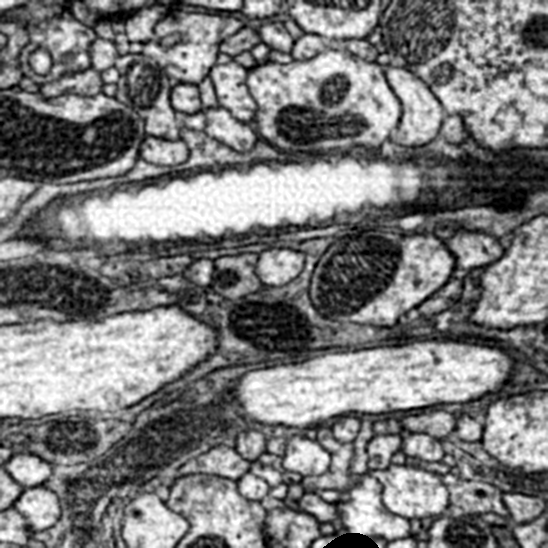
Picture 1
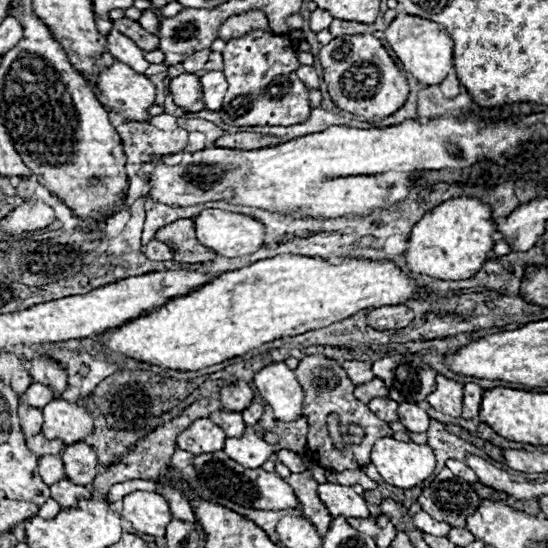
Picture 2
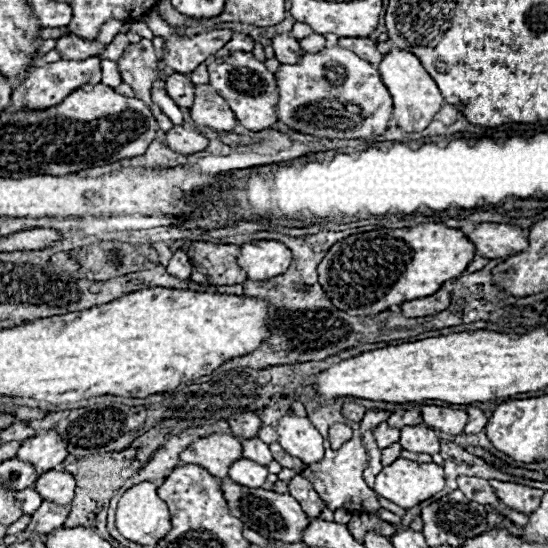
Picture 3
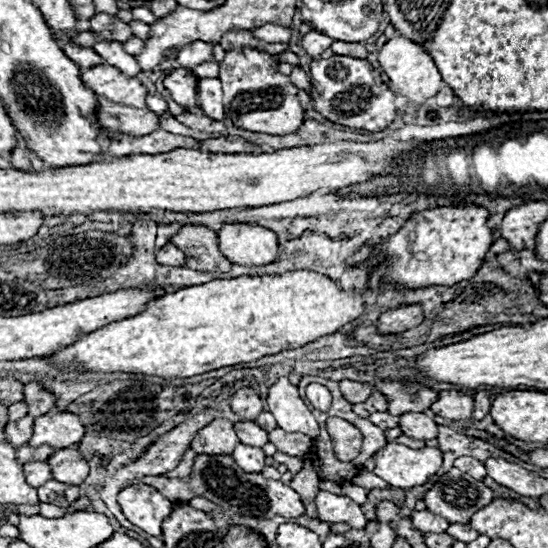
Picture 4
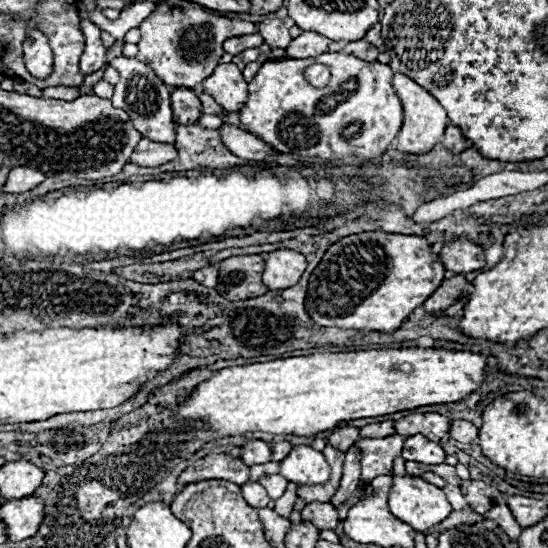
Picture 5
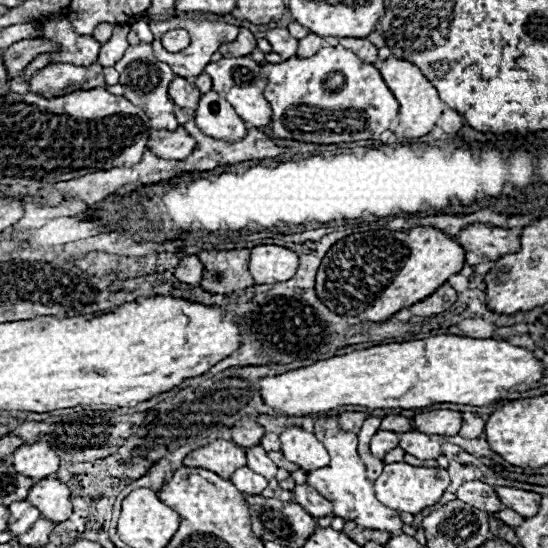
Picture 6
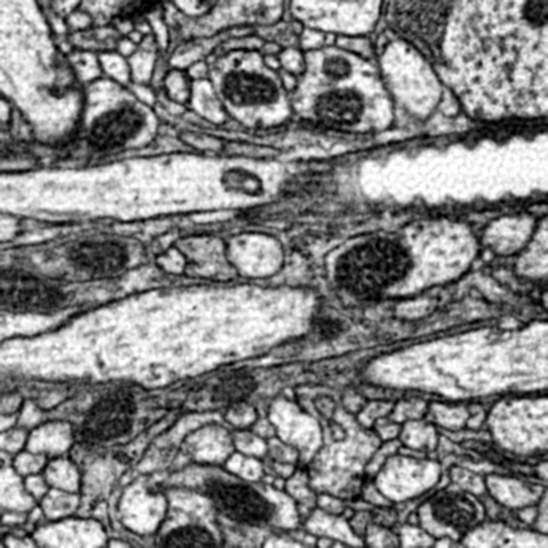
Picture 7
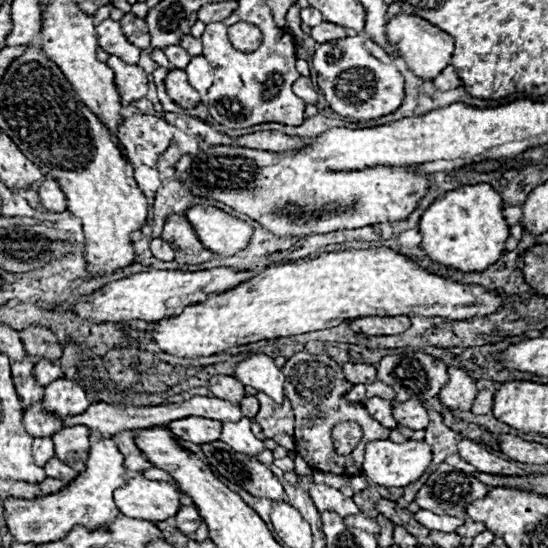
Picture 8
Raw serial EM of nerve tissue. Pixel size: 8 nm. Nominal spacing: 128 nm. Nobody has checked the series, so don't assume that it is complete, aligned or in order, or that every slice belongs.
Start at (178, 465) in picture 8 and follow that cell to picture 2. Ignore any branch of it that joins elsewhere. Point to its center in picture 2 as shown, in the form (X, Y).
(236, 547)

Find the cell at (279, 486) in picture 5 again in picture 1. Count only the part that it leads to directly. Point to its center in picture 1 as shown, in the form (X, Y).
(272, 476)

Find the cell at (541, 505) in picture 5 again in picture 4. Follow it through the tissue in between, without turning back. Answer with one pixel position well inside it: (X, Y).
(518, 479)

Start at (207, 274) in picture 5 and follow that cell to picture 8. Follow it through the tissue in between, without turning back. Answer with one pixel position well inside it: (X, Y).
(162, 252)

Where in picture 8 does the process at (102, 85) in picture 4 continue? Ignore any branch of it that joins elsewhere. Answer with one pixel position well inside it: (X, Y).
(132, 81)

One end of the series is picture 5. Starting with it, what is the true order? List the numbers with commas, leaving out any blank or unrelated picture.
5, 1, 6, 3, 7, 4, 2, 8

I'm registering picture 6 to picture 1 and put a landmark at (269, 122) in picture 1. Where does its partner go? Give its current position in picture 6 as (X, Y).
(269, 122)

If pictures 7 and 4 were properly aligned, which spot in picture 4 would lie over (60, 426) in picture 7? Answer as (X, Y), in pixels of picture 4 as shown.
(59, 431)

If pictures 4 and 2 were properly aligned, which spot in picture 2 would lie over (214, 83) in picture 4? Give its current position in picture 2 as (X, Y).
(218, 84)

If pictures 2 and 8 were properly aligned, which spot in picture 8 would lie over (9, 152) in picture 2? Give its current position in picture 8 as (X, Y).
(15, 149)

